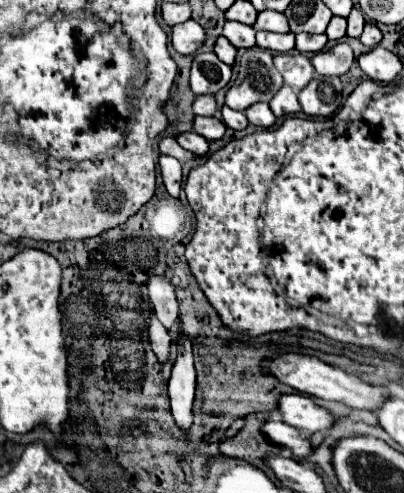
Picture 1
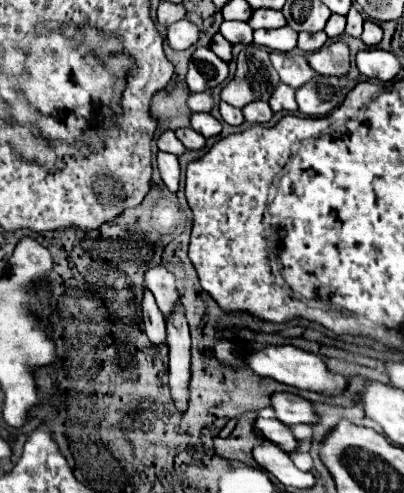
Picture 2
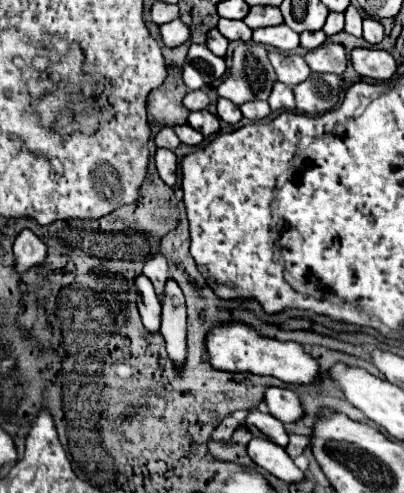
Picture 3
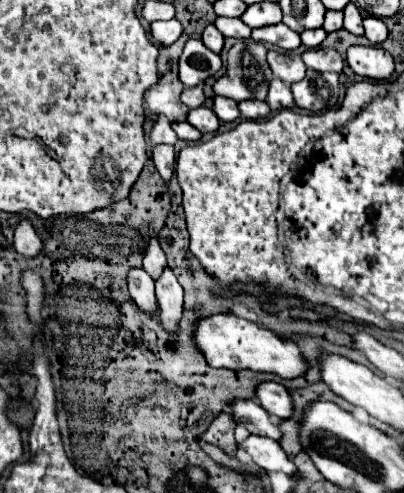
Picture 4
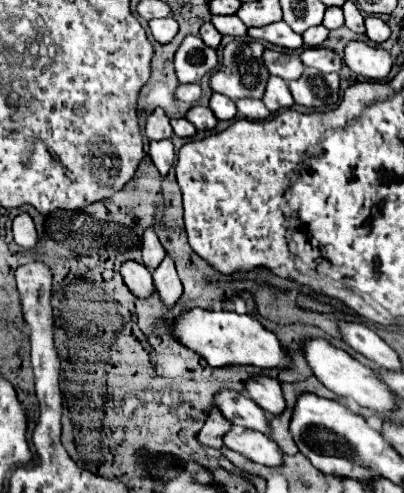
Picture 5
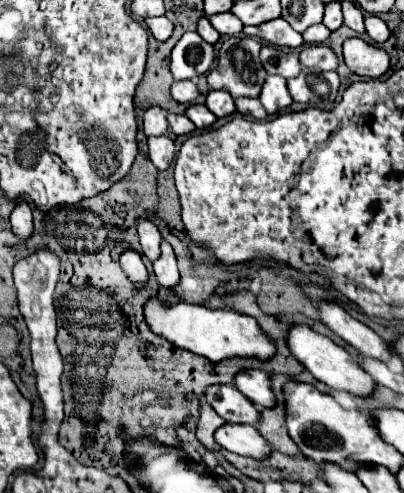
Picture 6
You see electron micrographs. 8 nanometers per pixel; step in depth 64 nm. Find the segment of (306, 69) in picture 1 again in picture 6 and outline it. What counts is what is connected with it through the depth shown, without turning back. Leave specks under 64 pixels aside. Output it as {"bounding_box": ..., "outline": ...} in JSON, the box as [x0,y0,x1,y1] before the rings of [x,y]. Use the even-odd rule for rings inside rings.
{"bounding_box":[260,46,302,80],"outline":[[[262,46],[260,60],[262,60],[262,66],[266,68],[268,74],[278,74],[286,80],[296,78],[302,70],[296,50],[278,50],[272,46]]]}

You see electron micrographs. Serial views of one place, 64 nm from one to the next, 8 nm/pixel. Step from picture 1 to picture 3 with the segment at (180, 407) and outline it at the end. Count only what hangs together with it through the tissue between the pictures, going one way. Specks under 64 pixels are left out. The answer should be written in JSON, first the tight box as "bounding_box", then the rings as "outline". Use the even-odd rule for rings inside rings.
{"bounding_box":[160,280,186,370],"outline":[[[168,280],[162,304],[162,328],[160,334],[166,340],[166,350],[176,370],[182,370],[186,360],[186,306],[182,290],[174,280]]]}

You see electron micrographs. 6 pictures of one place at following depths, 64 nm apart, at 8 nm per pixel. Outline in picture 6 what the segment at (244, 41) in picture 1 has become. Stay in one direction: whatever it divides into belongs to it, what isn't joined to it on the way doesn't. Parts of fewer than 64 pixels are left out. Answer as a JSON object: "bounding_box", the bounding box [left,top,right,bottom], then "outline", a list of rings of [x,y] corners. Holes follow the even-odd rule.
{"bounding_box":[208,12,244,36],"outline":[[[224,12],[224,14],[214,14],[212,18],[208,18],[210,24],[220,32],[220,34],[228,34],[228,36],[236,36],[242,34],[244,24],[240,24],[240,20],[236,20],[236,16],[232,16],[232,12]]]}

